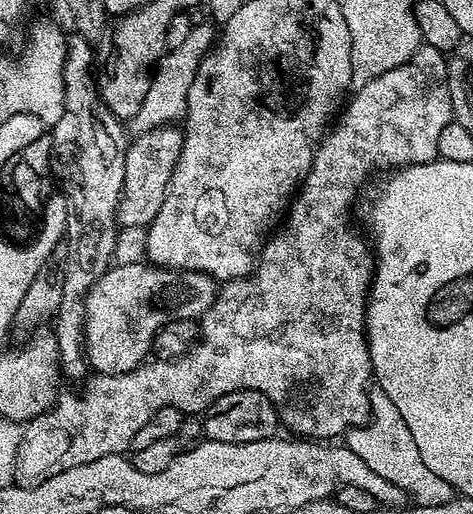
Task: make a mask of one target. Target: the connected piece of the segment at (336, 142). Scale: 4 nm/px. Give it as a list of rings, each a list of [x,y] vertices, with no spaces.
[[[421,44],[408,62],[402,67],[394,67],[394,71],[386,71],[386,75],[378,75],[378,79],[370,79],[370,83],[359,86],[351,94],[350,100],[339,110],[334,124],[325,132],[324,139],[316,148],[316,154],[312,160],[312,166],[304,176],[294,200],[286,213],[286,220],[269,236],[264,243],[264,249],[260,252],[255,269],[236,281],[225,281],[219,286],[214,303],[204,312],[198,321],[198,340],[188,352],[181,357],[175,357],[169,361],[149,360],[139,365],[134,371],[122,375],[92,375],[87,378],[85,393],[61,392],[56,398],[56,404],[48,412],[38,415],[34,420],[23,426],[20,435],[20,446],[16,456],[16,480],[18,485],[37,485],[46,483],[50,475],[58,475],[62,471],[70,471],[70,467],[82,467],[82,463],[94,463],[94,459],[102,459],[106,455],[115,453],[124,455],[132,448],[132,440],[138,431],[142,431],[143,425],[162,407],[178,407],[185,415],[200,415],[205,409],[209,409],[216,400],[230,391],[249,389],[250,391],[262,391],[270,403],[274,403],[276,413],[280,417],[280,424],[286,430],[293,429],[293,434],[304,439],[336,439],[350,429],[358,429],[367,425],[372,415],[372,399],[368,381],[373,380],[372,364],[370,363],[370,351],[368,350],[368,334],[366,332],[366,315],[368,314],[368,291],[372,288],[372,275],[374,272],[374,253],[369,242],[364,241],[352,230],[348,222],[348,216],[352,213],[352,204],[364,185],[364,180],[375,169],[388,169],[403,167],[406,165],[421,165],[427,161],[437,160],[438,138],[442,130],[453,120],[452,100],[450,99],[450,87],[448,86],[448,57],[438,52],[434,47]]]

